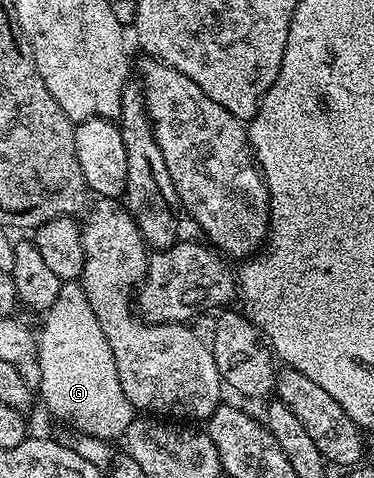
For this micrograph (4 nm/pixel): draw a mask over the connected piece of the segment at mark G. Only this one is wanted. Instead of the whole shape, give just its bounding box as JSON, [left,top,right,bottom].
[37,282,137,442]

